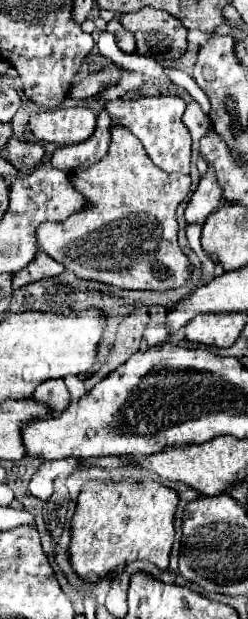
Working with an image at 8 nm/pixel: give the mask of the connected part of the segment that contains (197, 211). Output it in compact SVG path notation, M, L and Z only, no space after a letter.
M208 169L206 175L202 175L198 189L192 193L188 207L186 207L186 221L206 221L206 217L224 205L222 187L216 181L216 175L212 169Z

